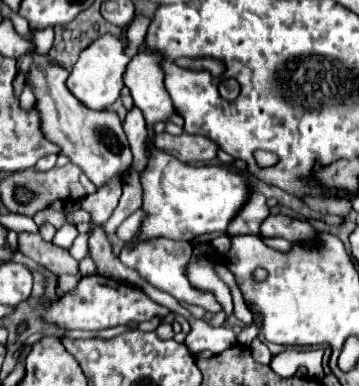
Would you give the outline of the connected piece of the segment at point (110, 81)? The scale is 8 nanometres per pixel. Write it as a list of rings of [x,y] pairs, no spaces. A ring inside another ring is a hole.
[[[104,34],[100,38],[96,38],[88,48],[84,48],[80,52],[80,58],[78,62],[74,64],[70,76],[68,76],[68,88],[70,92],[86,106],[90,108],[96,108],[96,110],[102,110],[102,108],[108,108],[118,96],[120,96],[120,90],[124,88],[124,72],[126,72],[126,66],[130,62],[130,58],[126,56],[124,52],[126,44],[122,38],[114,36],[114,34]]]

